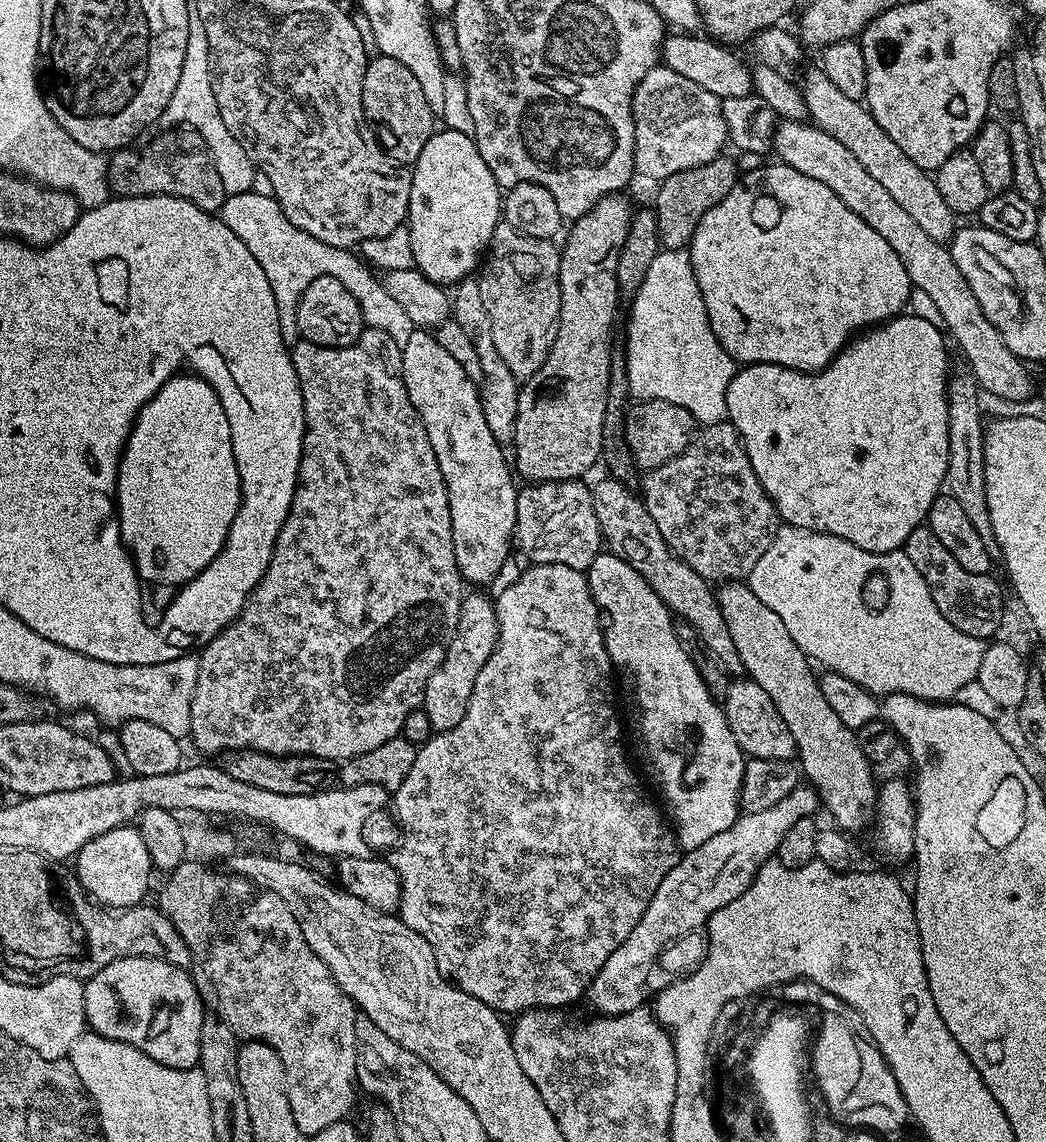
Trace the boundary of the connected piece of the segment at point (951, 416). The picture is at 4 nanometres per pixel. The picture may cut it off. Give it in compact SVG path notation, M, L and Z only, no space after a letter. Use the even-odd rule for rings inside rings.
M953 375L948 382L948 469L944 479L947 495L962 506L966 518L970 518L974 530L982 537L986 550L999 557L1000 547L994 538L994 530L990 526L990 510L986 506L986 450L984 449L984 434L986 419L980 409L982 389L971 375Z

